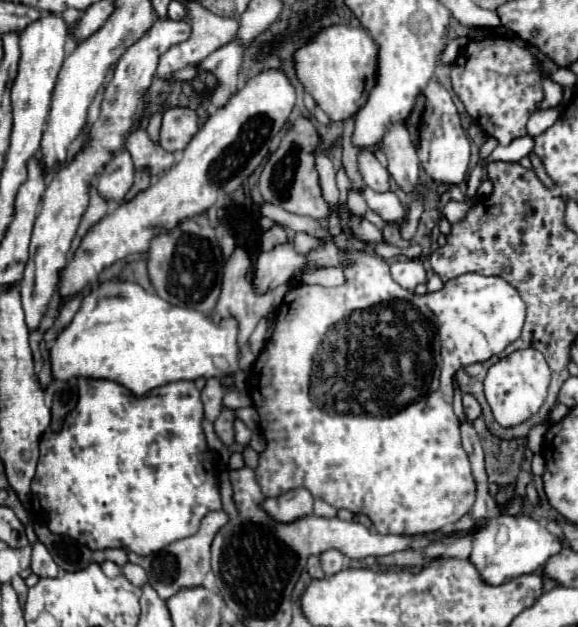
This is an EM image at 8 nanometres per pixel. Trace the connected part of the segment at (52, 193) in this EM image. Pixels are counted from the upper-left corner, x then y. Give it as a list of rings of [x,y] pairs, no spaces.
[[[157,19],[153,27],[135,43],[131,45],[119,63],[115,65],[113,77],[105,85],[103,91],[103,103],[97,121],[89,127],[87,139],[83,147],[77,151],[77,155],[53,177],[53,181],[47,185],[43,199],[41,199],[41,211],[35,219],[35,229],[31,235],[31,247],[29,247],[29,261],[25,265],[23,279],[19,283],[21,287],[21,299],[23,299],[23,311],[27,327],[33,331],[39,327],[41,317],[47,311],[47,305],[57,289],[59,271],[67,263],[67,253],[71,247],[71,241],[77,233],[79,221],[89,205],[89,189],[91,183],[101,175],[101,169],[113,159],[117,151],[123,149],[125,137],[131,131],[131,119],[135,119],[135,111],[139,109],[139,99],[145,97],[155,69],[159,55],[163,55],[169,47],[175,43],[181,43],[189,39],[191,35],[191,23],[189,21],[171,21],[171,19]]]

